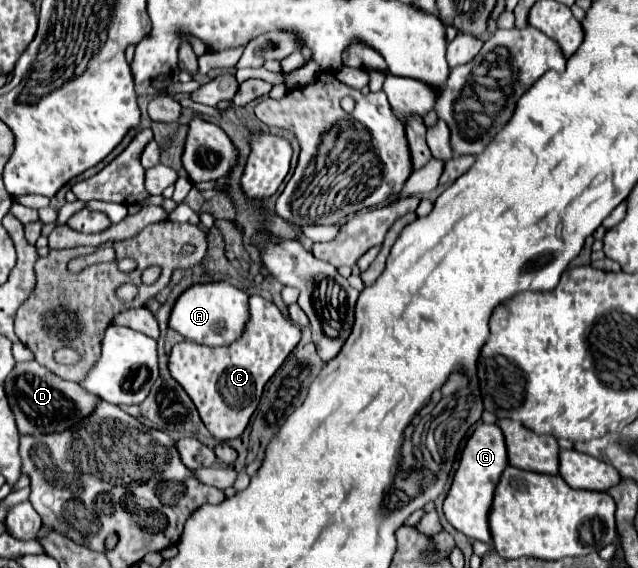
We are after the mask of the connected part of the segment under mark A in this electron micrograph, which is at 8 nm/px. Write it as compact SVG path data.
M229 282L197 284L183 292L171 312L169 328L175 328L183 338L207 346L225 346L239 340L249 322L249 294Z

